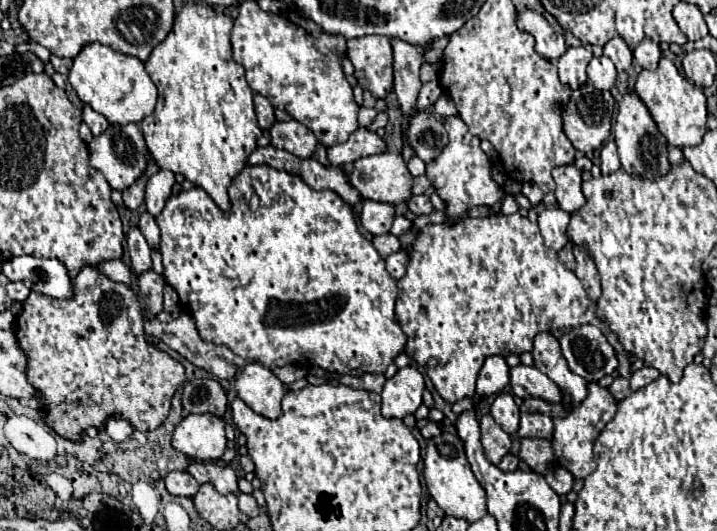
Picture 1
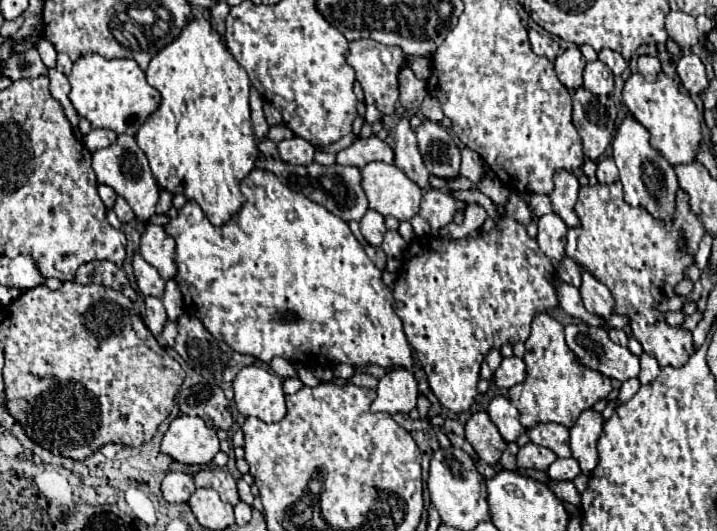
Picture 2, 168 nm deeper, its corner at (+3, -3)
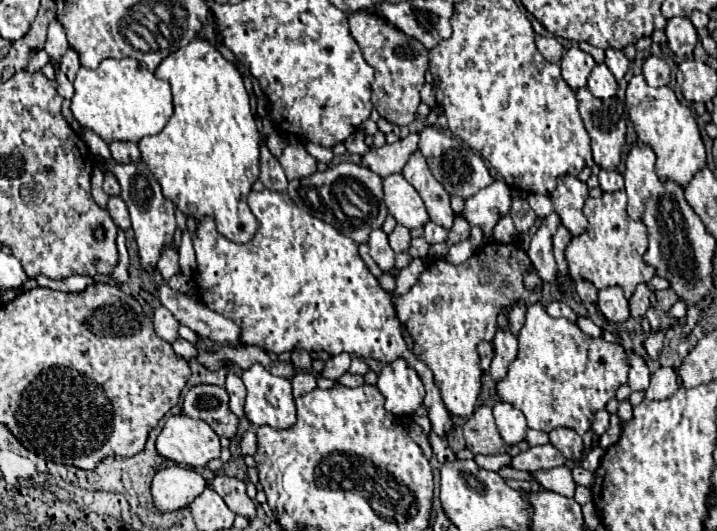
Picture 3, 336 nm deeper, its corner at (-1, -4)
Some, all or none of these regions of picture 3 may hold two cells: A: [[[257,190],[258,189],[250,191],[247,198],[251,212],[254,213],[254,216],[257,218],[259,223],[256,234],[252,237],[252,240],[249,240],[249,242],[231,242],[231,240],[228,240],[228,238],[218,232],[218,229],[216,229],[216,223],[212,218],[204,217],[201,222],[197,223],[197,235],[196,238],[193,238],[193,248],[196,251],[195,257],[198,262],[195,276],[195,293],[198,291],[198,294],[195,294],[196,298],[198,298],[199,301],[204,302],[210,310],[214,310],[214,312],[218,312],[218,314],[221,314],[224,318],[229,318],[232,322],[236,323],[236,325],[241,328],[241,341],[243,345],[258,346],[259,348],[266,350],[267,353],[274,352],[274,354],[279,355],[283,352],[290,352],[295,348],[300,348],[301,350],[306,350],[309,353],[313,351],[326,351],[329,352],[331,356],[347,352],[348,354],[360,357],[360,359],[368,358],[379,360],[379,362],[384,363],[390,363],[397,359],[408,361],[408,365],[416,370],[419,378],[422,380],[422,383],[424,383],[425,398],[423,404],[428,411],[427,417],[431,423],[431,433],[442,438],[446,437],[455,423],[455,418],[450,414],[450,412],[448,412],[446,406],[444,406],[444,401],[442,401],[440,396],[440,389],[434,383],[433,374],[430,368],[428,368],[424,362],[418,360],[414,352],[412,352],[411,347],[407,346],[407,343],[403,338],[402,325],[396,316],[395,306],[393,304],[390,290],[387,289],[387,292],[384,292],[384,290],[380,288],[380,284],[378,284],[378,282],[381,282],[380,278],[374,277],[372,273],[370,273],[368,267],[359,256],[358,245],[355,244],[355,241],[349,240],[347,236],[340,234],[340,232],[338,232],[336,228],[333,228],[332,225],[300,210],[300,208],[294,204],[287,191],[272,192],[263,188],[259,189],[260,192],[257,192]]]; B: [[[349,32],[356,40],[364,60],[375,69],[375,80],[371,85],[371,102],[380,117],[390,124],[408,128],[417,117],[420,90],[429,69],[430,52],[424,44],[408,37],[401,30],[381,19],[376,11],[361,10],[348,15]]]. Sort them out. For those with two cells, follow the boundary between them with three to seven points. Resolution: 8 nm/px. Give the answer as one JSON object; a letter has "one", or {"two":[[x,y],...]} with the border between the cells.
{"A":"one","B":"one"}

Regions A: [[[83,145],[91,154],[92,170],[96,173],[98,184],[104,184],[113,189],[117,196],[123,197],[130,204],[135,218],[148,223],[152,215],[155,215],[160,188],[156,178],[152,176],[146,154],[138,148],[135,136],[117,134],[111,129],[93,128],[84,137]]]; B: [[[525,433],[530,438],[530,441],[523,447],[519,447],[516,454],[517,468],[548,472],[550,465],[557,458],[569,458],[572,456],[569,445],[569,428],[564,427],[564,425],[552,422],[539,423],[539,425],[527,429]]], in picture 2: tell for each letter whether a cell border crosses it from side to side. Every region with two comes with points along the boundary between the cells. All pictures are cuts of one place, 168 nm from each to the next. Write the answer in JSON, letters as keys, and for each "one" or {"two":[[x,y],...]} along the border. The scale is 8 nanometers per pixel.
{"A":{"two":[[117,134],[116,138],[106,146],[90,153]]},"B":{"two":[[530,441],[549,448],[557,457]]}}

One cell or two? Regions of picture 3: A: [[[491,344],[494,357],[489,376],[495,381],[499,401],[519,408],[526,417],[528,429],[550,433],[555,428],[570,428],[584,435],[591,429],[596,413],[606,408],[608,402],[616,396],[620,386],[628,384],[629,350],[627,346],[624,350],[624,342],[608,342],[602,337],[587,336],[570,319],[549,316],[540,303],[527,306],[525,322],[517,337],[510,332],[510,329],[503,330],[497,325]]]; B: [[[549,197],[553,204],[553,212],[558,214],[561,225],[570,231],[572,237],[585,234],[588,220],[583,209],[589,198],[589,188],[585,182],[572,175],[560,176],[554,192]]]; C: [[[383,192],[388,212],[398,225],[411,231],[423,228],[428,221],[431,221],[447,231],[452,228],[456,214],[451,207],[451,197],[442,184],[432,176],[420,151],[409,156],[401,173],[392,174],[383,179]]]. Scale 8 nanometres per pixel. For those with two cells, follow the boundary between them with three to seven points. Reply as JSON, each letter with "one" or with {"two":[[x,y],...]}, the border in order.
{"A":{"two":[[517,337],[515,358],[507,366],[505,374],[495,381]]},"B":"one","C":{"two":[[401,173],[419,193],[430,220]]}}

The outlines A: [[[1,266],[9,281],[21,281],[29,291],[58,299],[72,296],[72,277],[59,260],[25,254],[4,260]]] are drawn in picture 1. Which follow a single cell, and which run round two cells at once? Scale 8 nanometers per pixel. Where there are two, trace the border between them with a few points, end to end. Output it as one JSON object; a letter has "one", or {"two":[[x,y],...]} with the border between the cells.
{"A":"one"}

